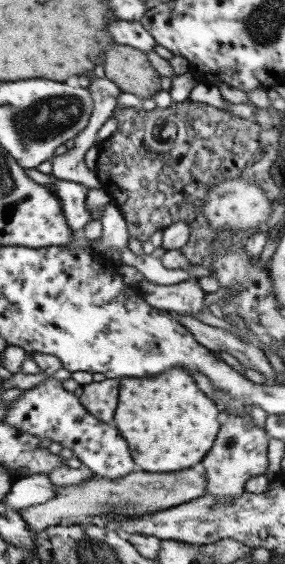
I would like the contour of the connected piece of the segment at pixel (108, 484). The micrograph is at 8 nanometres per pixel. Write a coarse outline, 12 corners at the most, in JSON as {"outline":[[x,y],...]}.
{"outline":[[131,471],[51,485],[27,528],[151,514],[205,494],[205,472]]}

